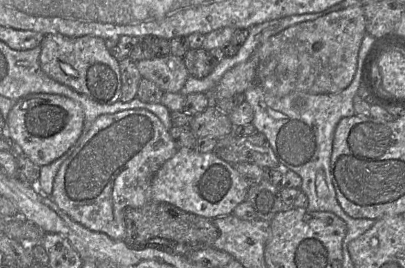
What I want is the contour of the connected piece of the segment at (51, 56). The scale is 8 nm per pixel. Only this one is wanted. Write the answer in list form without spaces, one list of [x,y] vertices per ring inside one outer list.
[[[47,34],[44,36],[40,46],[40,68],[47,76],[101,104],[113,104],[120,101],[120,64],[107,49],[103,38]]]

